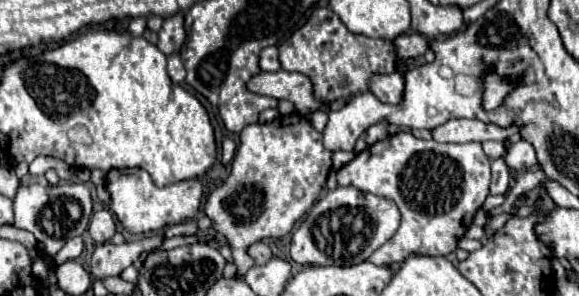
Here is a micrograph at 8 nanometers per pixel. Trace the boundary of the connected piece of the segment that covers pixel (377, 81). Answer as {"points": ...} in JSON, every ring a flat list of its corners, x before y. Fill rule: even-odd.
{"points":[[399,72,391,74,371,74,369,78,369,90,381,100,381,102,391,102,397,104,403,94,403,76]]}

